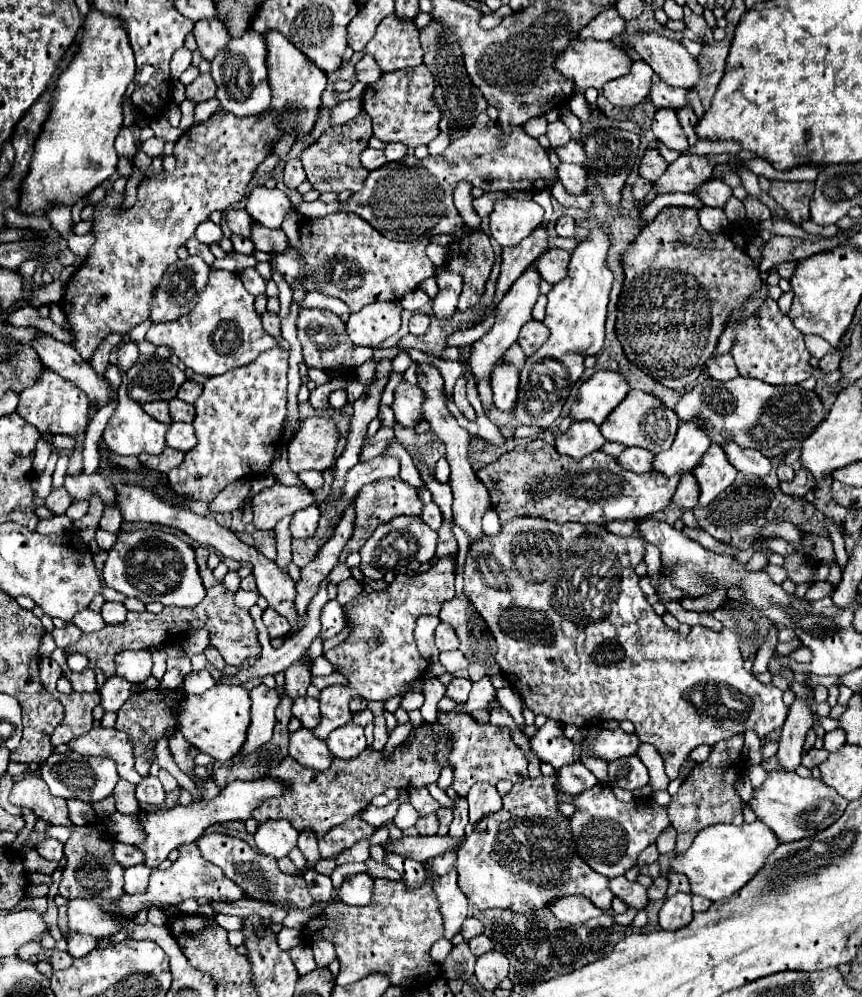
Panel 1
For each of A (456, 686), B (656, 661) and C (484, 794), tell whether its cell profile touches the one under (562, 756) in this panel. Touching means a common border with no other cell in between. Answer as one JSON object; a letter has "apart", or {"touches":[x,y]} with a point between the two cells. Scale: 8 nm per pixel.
{"A":"apart","B":{"touches":[555,721]},"C":"apart"}

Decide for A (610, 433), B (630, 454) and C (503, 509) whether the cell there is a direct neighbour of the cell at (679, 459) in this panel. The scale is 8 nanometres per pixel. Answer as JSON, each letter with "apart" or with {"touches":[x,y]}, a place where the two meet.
{"A":{"touches":[672,442]},"B":{"touches":[651,463]},"C":{"touches":[665,475]}}

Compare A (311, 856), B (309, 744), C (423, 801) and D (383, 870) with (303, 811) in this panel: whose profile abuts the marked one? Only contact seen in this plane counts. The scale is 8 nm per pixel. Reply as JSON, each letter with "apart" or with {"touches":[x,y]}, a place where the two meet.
{"A":{"touches":[311,832]},"B":{"touches":[308,766]},"C":{"touches":[417,787]},"D":"apart"}

